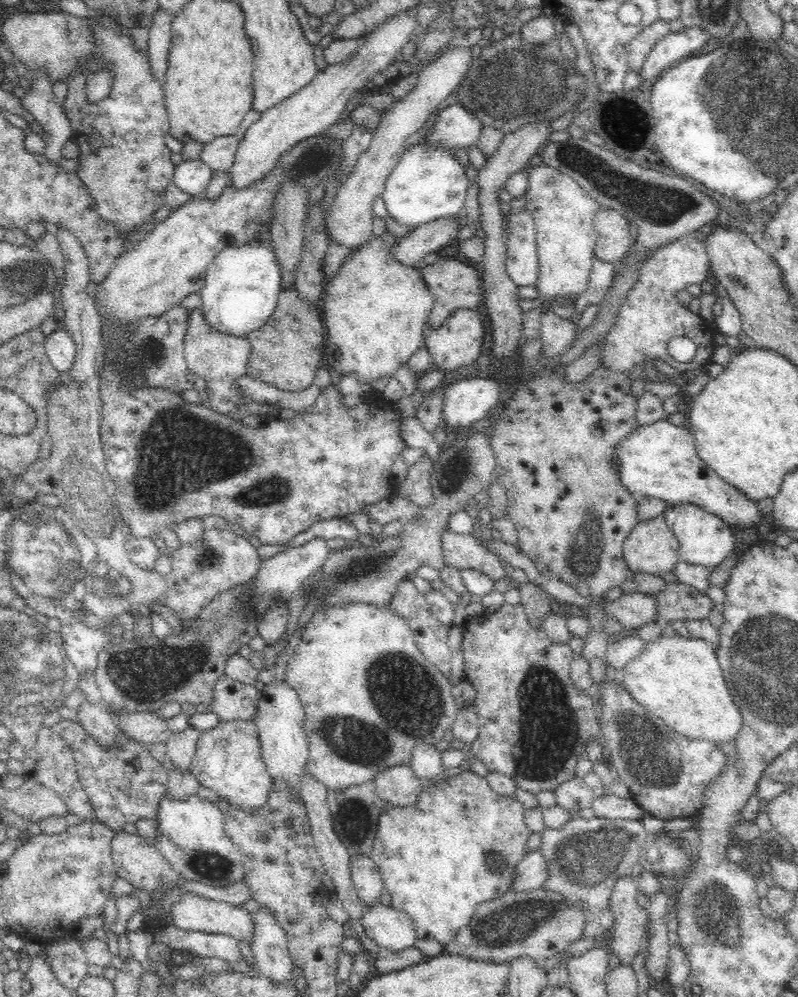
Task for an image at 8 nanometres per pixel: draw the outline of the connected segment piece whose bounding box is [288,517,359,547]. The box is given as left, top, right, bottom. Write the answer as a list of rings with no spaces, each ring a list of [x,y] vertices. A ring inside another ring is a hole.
[[[335,517],[334,519],[318,521],[309,530],[292,537],[288,543],[292,547],[297,547],[314,538],[328,540],[335,537],[343,538],[348,543],[357,543],[358,536],[357,529],[347,518]]]

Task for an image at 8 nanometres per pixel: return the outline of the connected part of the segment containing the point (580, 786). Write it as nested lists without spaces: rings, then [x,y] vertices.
[[[578,776],[572,777],[553,791],[556,804],[568,812],[570,810],[580,811],[584,808],[591,808],[595,798],[590,787]]]

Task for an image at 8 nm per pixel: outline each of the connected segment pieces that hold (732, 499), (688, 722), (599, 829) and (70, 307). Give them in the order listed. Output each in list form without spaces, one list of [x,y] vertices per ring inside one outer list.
[[[665,418],[644,424],[632,435],[626,436],[616,448],[620,464],[618,479],[622,481],[622,487],[626,487],[636,499],[658,498],[668,505],[692,503],[738,528],[758,527],[769,521],[758,509],[756,501],[748,499],[740,489],[722,480],[714,469],[699,458],[694,434],[687,423],[676,426]]]
[[[676,633],[646,641],[639,655],[619,672],[620,681],[654,719],[666,722],[666,726],[690,739],[734,743],[742,726],[741,714],[729,693],[714,648],[705,640]]]
[[[580,816],[571,818],[557,829],[545,827],[540,835],[539,851],[548,865],[548,880],[541,888],[548,893],[562,895],[562,899],[570,905],[582,903],[582,939],[595,946],[602,945],[615,922],[610,909],[614,886],[619,879],[632,873],[633,866],[639,864],[641,848],[654,842],[654,839],[644,829],[641,819],[584,819]]]
[[[56,224],[59,231],[56,240],[62,249],[64,257],[64,286],[61,290],[61,304],[65,312],[65,329],[75,342],[75,359],[72,368],[63,374],[66,381],[74,381],[78,385],[84,385],[89,377],[97,374],[97,365],[102,351],[102,338],[104,336],[104,324],[96,310],[93,299],[86,293],[86,284],[90,282],[89,260],[85,250],[78,242],[75,234]]]

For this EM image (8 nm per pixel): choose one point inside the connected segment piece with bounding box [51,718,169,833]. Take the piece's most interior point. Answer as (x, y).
(124, 783)

